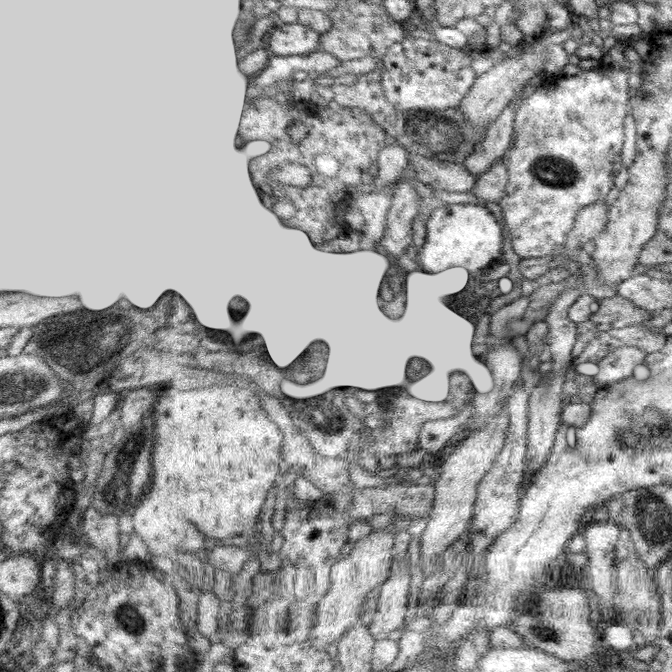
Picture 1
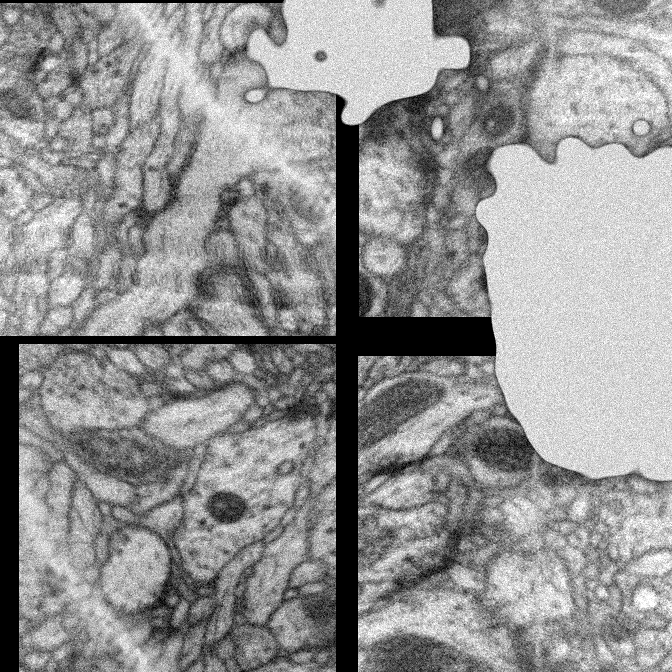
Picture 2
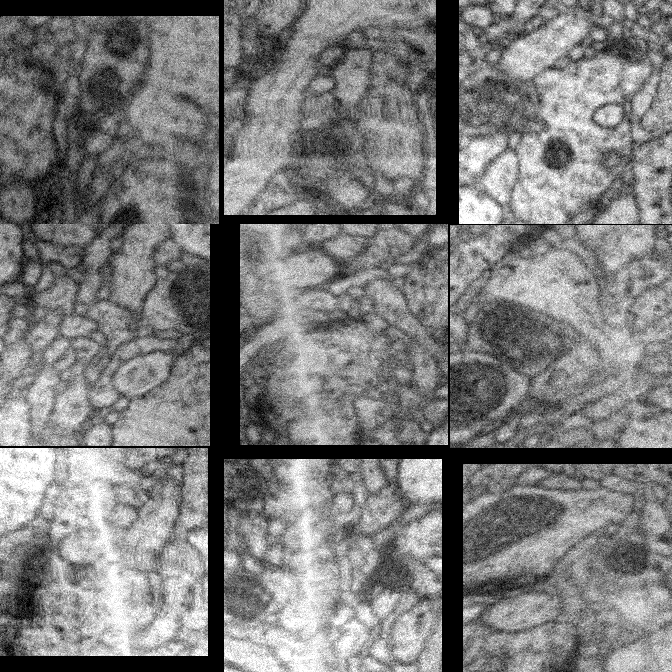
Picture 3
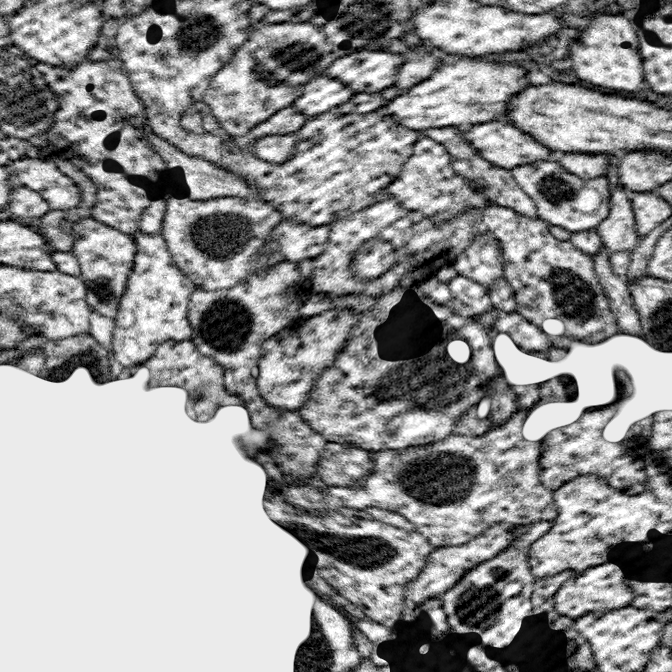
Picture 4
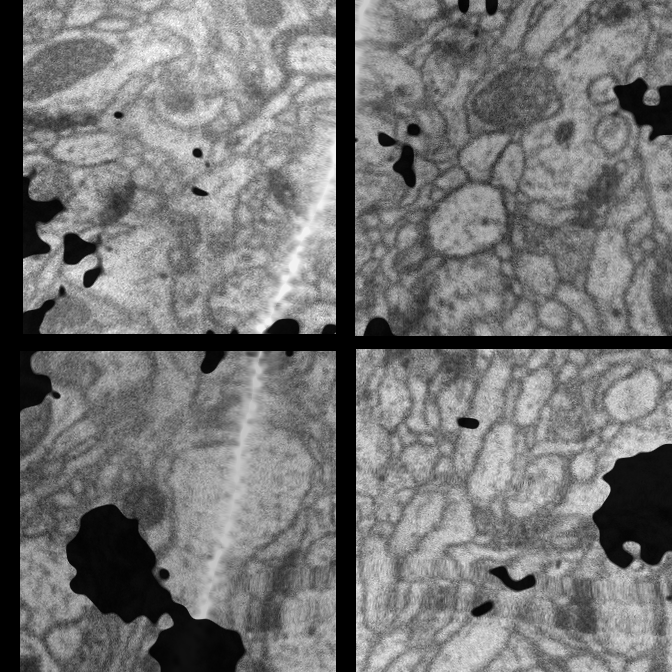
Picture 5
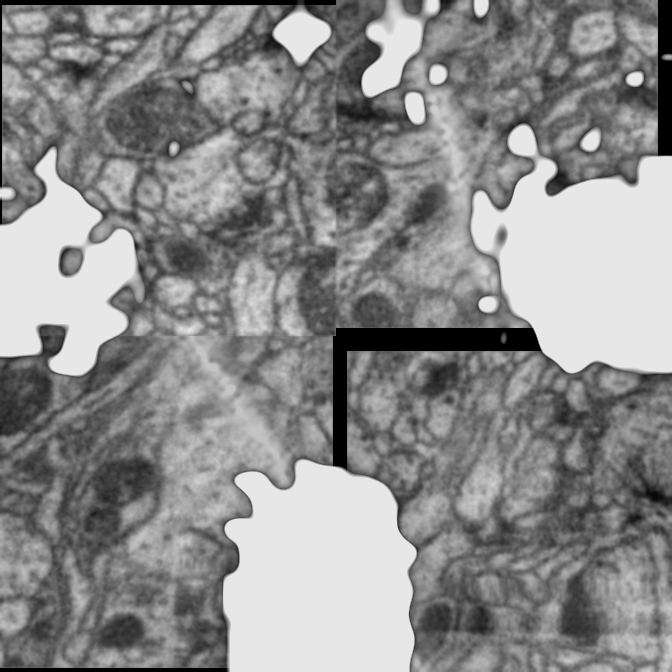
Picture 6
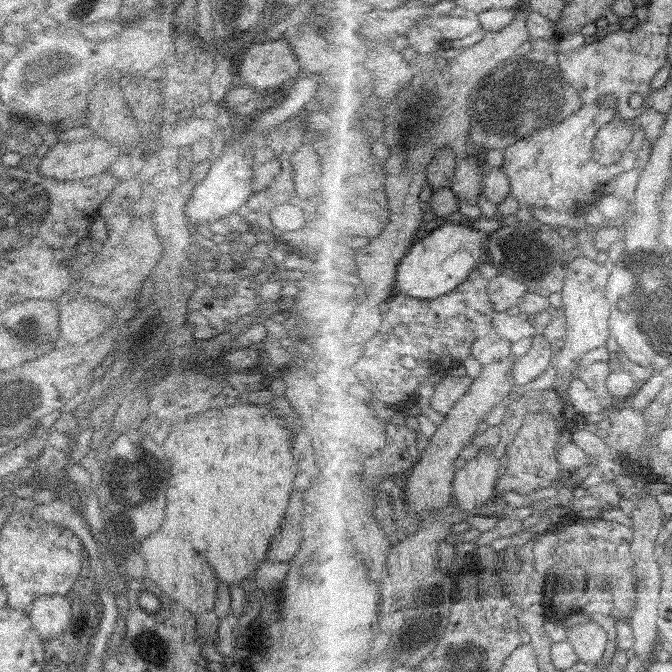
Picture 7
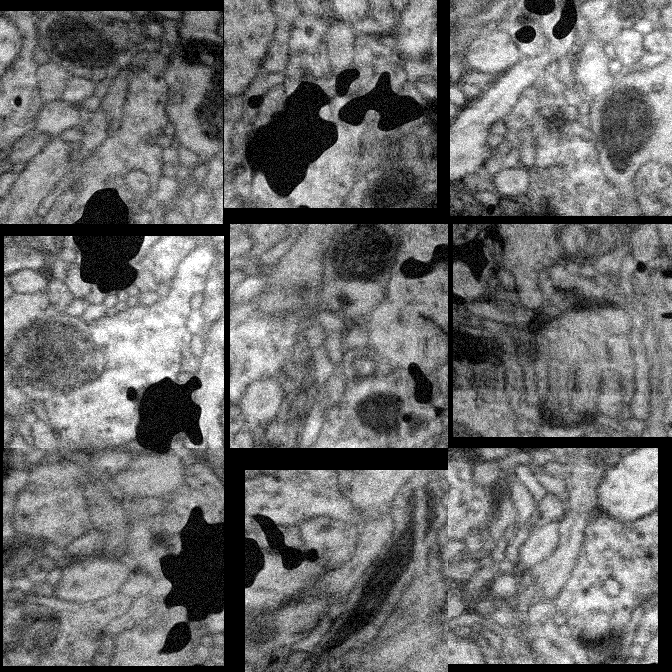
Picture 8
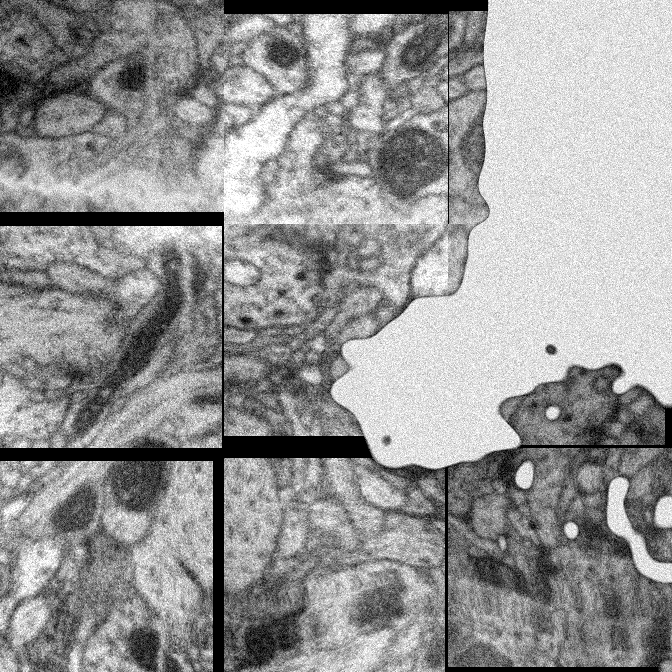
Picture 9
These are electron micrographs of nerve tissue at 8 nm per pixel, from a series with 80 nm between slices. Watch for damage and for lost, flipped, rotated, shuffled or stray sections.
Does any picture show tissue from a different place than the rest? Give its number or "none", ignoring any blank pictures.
4

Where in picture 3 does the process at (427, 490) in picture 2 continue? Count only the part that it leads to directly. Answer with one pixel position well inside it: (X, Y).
(529, 609)

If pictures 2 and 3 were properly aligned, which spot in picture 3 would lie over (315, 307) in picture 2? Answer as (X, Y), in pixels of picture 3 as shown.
(413, 154)

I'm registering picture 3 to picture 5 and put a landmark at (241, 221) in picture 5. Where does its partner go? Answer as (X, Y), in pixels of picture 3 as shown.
(655, 234)

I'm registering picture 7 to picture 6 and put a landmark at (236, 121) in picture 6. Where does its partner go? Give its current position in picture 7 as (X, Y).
(598, 100)

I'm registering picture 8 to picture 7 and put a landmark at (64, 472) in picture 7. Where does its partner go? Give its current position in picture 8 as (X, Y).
(289, 241)

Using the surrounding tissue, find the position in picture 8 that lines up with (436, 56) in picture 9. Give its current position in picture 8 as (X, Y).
(655, 6)

